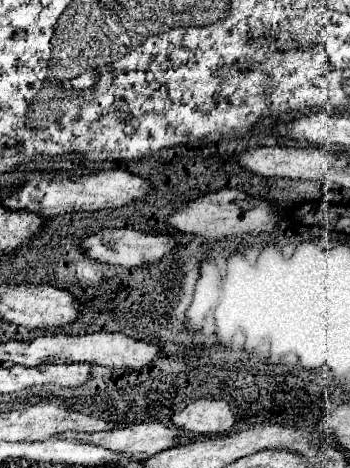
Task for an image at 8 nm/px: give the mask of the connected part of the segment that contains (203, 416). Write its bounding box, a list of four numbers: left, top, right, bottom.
[172,399,234,435]

